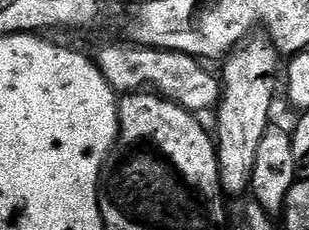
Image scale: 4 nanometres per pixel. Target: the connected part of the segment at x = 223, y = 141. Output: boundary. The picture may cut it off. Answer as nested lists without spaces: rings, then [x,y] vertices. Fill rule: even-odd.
[[[254,36],[237,46],[232,53],[224,58],[225,66],[219,69],[221,83],[221,102],[217,105],[217,133],[215,129],[215,144],[217,146],[217,166],[219,167],[219,179],[221,180],[222,194],[233,197],[241,197],[250,192],[253,184],[253,167],[255,165],[255,151],[259,149],[259,139],[271,128],[269,112],[275,100],[273,94],[273,72],[277,69],[279,54],[273,47],[272,41],[264,36]]]

